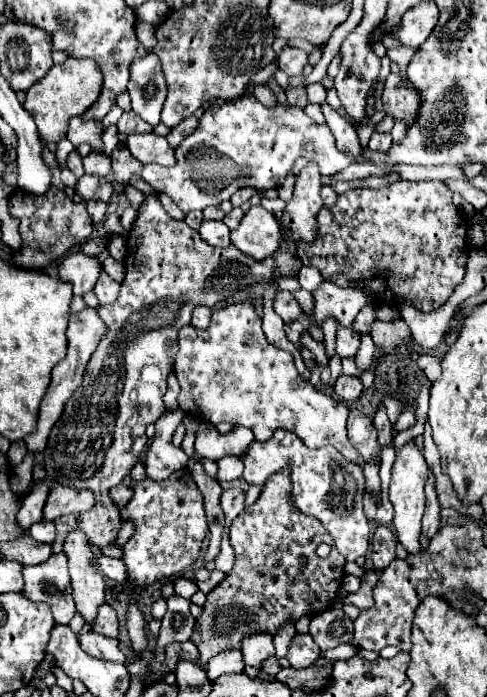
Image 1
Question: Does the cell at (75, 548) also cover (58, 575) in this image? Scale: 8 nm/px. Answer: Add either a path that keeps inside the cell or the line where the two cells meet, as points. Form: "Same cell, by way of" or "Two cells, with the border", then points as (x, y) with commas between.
Two cells, with the border (63, 551), (66, 553), (67, 556), (67, 567), (69, 570), (71, 595), (74, 599), (74, 604), (76, 605), (77, 613)

